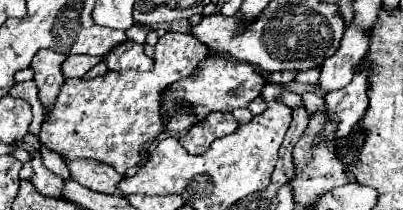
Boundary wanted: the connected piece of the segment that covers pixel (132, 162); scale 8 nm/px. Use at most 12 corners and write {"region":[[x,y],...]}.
{"region":[[166,32],[152,72],[68,78],[40,140],[122,176],[164,128],[160,92],[208,56]]}

